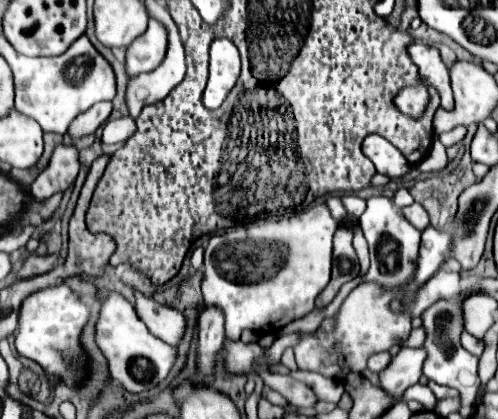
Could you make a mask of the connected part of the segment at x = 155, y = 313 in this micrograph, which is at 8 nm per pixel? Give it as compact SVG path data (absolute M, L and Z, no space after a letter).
M132 288L132 294L134 294L136 314L148 326L148 330L152 330L154 336L162 338L170 346L176 346L186 328L184 316L178 310L162 306L152 296L144 296L134 288Z

